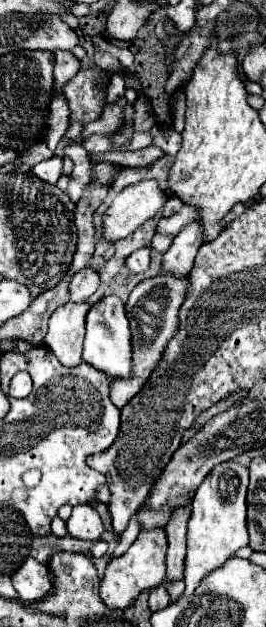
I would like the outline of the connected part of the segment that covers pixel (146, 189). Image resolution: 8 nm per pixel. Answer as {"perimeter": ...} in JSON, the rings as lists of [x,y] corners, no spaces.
{"perimeter":[[[142,180],[138,184],[132,184],[128,188],[124,188],[116,198],[114,202],[108,206],[108,210],[104,212],[104,218],[102,218],[102,236],[108,240],[108,242],[118,242],[126,236],[130,236],[138,226],[142,226],[142,222],[150,220],[156,210],[160,210],[166,202],[166,194],[162,194],[162,190],[158,188],[158,182],[156,180]]]}

